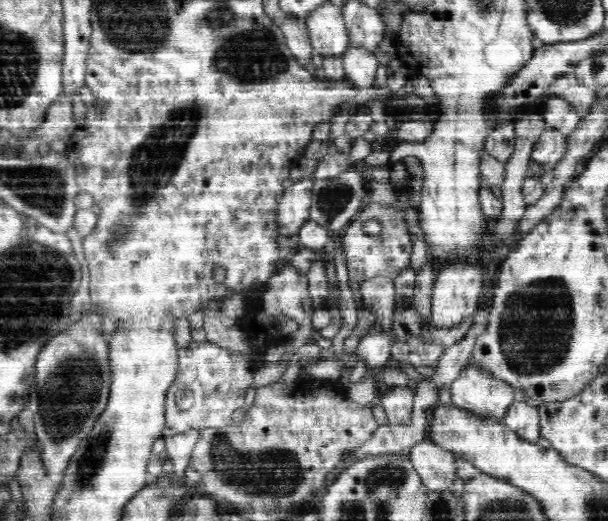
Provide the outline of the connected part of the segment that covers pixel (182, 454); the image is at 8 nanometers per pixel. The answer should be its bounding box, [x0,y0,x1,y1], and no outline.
[165,429,200,481]

